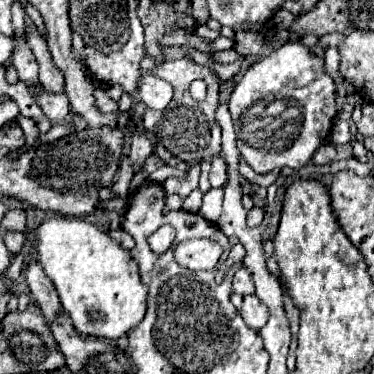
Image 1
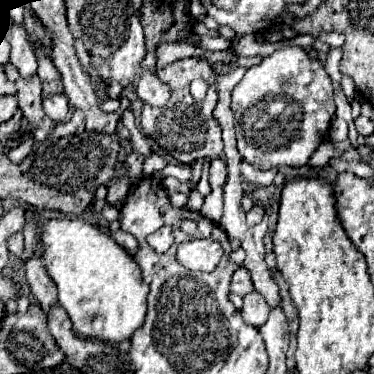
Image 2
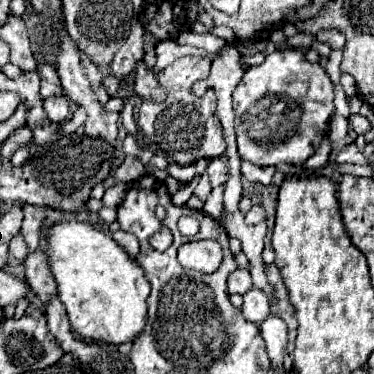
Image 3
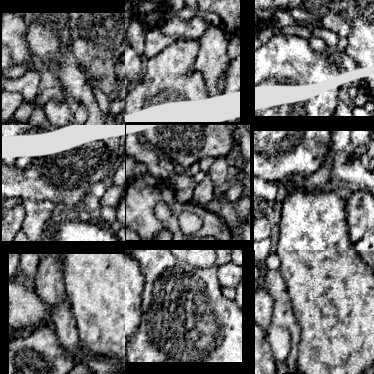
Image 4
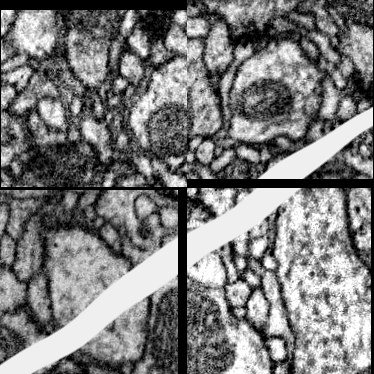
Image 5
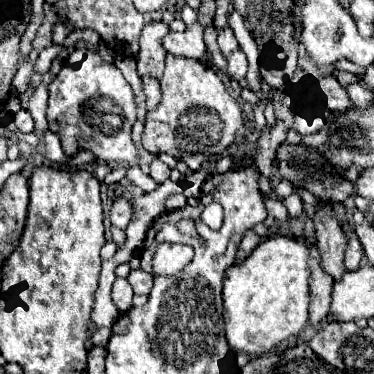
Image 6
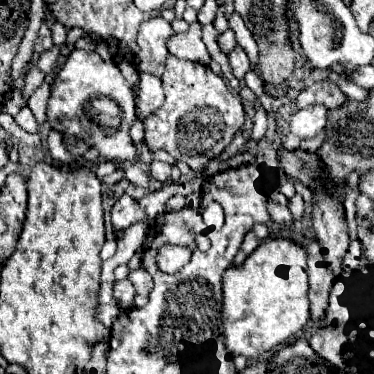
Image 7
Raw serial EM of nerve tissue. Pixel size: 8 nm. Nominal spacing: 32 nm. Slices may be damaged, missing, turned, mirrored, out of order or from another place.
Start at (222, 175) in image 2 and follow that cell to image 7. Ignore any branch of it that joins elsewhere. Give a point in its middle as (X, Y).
(160, 172)

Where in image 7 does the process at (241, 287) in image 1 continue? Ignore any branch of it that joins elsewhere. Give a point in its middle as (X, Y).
(142, 283)

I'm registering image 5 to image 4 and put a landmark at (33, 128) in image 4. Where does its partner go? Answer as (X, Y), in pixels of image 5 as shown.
(27, 147)

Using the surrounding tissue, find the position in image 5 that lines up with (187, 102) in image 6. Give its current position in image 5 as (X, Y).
(180, 103)

